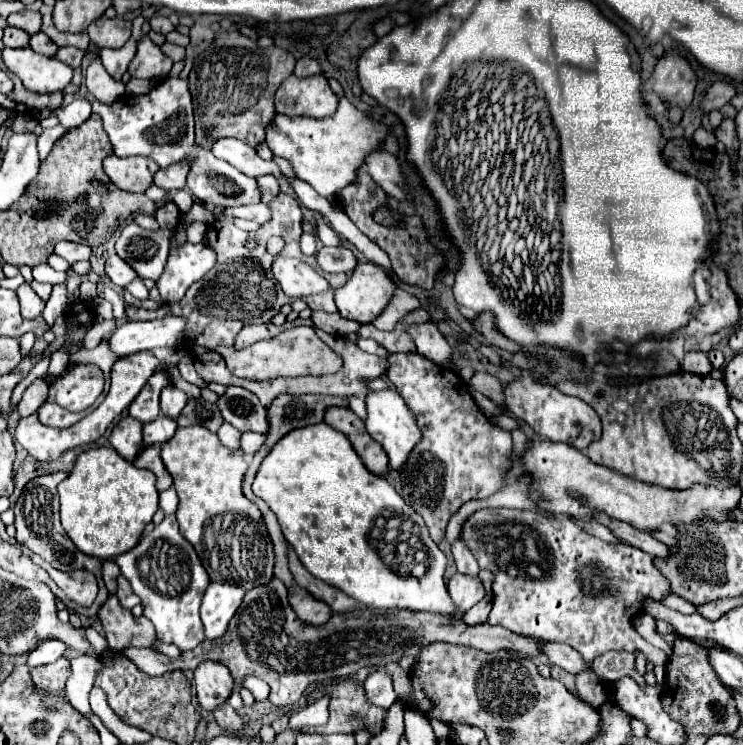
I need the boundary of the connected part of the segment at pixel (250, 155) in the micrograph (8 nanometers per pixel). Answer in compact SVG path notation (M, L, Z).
M218 139L218 143L214 143L212 147L212 153L218 159L228 161L230 165L234 165L238 171L242 171L248 177L260 177L260 175L274 175L276 179L282 177L274 161L260 159L254 153L254 149L240 139Z

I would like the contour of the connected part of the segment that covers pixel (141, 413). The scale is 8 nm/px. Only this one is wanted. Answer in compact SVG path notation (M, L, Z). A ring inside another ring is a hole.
M156 373L150 377L150 381L146 383L146 387L140 391L140 395L132 401L130 405L130 417L138 419L140 423L148 423L148 421L154 421L158 415L160 415L160 391L170 385L172 381L168 379L166 373Z

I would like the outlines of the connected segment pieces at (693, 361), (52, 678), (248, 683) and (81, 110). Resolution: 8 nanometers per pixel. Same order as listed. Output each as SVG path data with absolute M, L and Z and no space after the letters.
M688 351L680 363L682 371L690 371L690 373L700 373L700 375L708 375L710 373L710 361L704 353L700 351Z
M60 657L58 661L36 667L32 671L34 685L40 687L40 689L46 689L46 691L62 689L68 677L70 677L70 661L66 657Z
M248 675L248 677L242 681L242 685L244 685L246 689L252 691L252 695L256 697L256 701L264 701L264 699L268 699L268 691L270 691L270 687L268 687L266 681L262 681L262 679L254 677L254 675Z
M76 99L70 105L64 105L64 107L56 109L56 113L60 117L60 125L64 125L66 129L74 129L74 127L82 125L90 117L92 109L90 109L90 103L88 101Z

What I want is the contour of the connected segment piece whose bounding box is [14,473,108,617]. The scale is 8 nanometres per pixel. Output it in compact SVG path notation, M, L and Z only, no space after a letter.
M52 473L52 475L42 475L38 479L32 479L22 495L18 497L18 503L14 507L14 513L16 513L16 541L22 543L24 547L28 547L32 553L40 555L44 561L48 561L52 567L56 569L64 569L64 571L70 571L70 569L86 569L86 571L92 571L98 579L98 585L100 585L100 593L94 601L92 607L80 607L80 605L70 605L70 609L78 615L88 615L88 617L96 617L98 615L98 609L104 605L104 601L108 599L108 591L104 587L104 581L102 581L102 561L100 559L90 559L88 555L82 555L74 543L70 543L68 535L64 533L62 525L60 525L60 511L58 511L58 493L56 493L56 485L66 479L66 473Z

